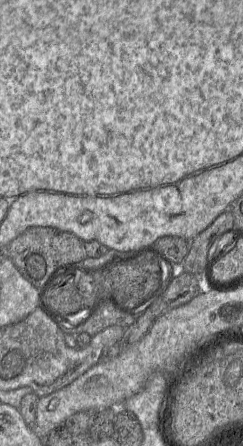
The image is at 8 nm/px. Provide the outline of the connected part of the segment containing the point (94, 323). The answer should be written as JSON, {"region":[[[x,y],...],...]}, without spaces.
{"region":[[[106,300],[99,303],[84,322],[58,322],[58,325],[64,333],[88,333],[90,336],[95,336],[109,326],[127,328],[135,322],[136,318],[137,315],[127,312],[124,307],[116,306],[112,301]]]}

